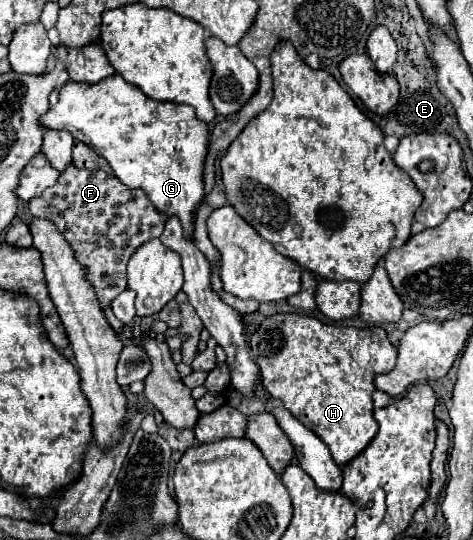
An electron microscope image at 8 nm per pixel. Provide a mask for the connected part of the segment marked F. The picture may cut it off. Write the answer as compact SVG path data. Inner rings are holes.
M73 164L59 176L53 188L47 188L43 196L31 200L29 210L35 218L51 220L71 244L75 258L85 268L85 278L97 294L101 310L127 288L125 266L131 254L163 232L163 216L155 212L145 192L131 192L123 182L103 170L85 170Z

